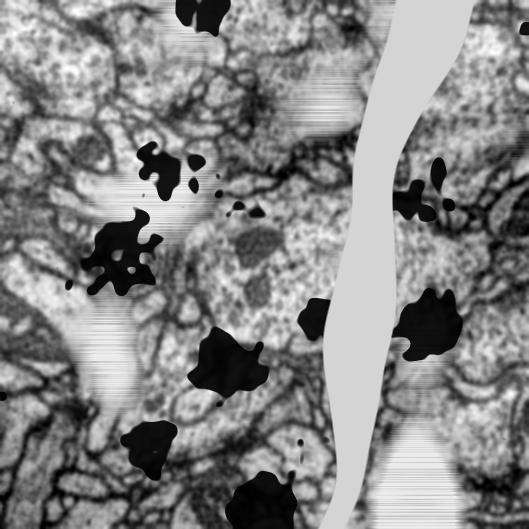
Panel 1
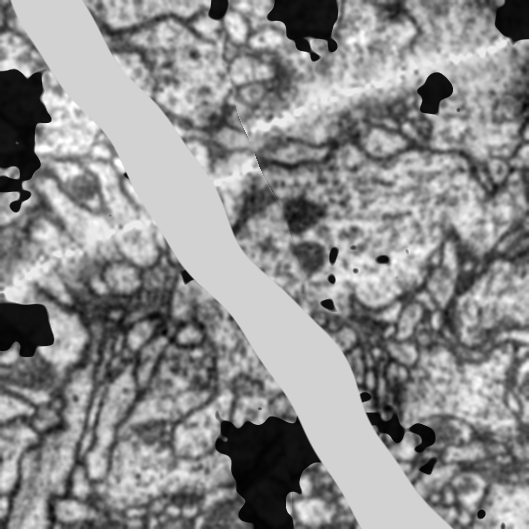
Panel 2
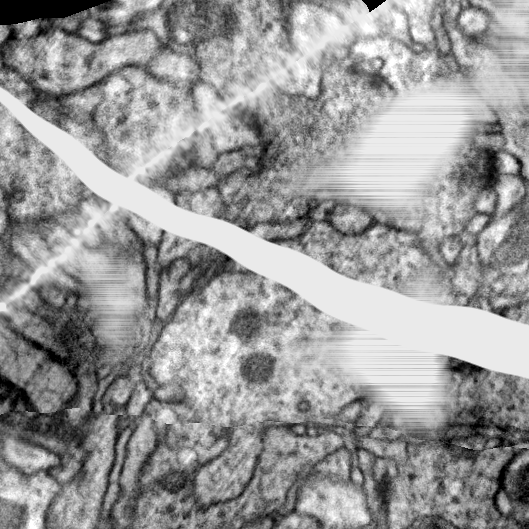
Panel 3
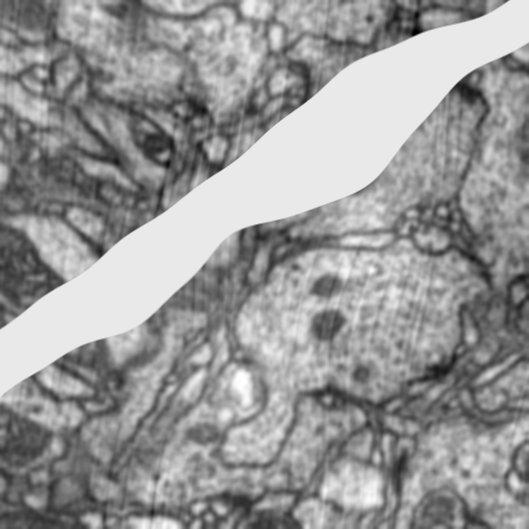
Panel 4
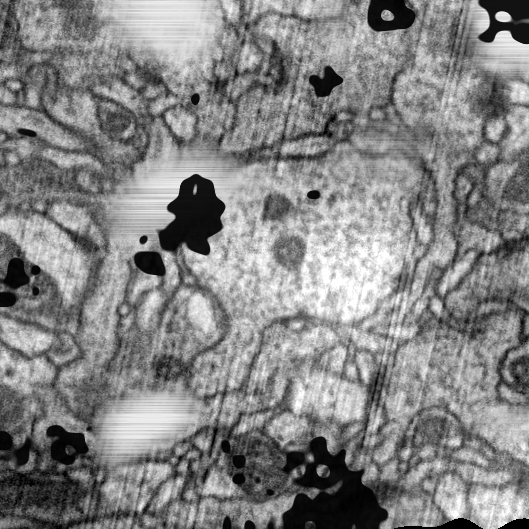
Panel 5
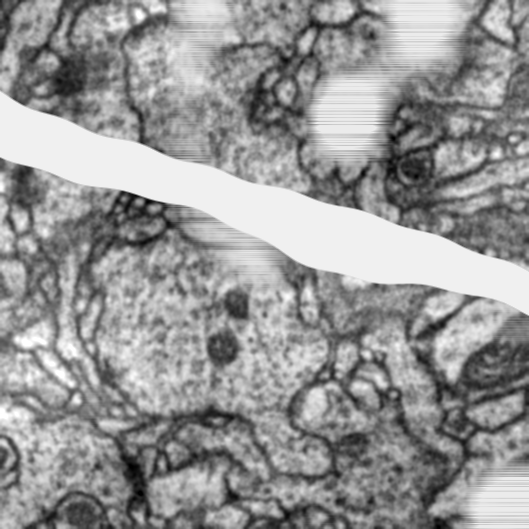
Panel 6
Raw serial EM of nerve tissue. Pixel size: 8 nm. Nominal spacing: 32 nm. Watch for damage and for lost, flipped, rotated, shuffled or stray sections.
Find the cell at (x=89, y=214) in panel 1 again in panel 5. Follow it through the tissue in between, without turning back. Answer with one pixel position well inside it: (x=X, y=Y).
(x=65, y=161)

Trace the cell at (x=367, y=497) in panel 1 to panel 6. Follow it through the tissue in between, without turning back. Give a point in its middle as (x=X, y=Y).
(x=61, y=454)

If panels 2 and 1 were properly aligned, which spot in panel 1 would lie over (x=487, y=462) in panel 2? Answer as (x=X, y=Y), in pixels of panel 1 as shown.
(x=481, y=512)

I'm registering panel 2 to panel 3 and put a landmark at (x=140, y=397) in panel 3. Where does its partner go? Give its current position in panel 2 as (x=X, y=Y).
(x=157, y=340)

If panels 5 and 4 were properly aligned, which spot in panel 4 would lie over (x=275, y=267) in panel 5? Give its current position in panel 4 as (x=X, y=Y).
(x=311, y=336)

